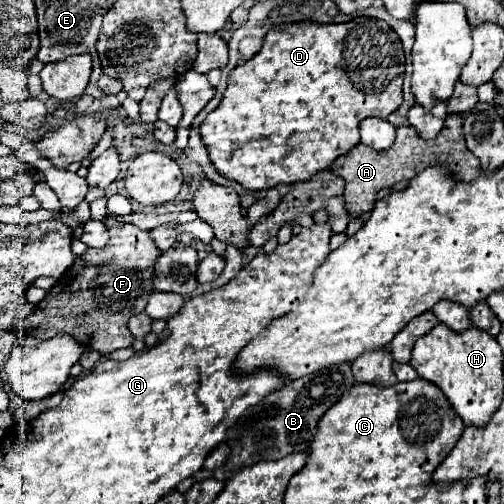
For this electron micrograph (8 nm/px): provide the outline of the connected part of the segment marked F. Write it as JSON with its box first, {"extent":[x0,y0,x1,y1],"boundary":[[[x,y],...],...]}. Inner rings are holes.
{"extent":[20,225,160,355],"boundary":[[[118,225],[110,229],[110,241],[102,249],[86,249],[74,259],[72,267],[58,279],[48,291],[46,299],[40,301],[30,319],[20,329],[20,335],[48,339],[58,333],[74,337],[78,343],[96,349],[102,355],[110,355],[120,347],[128,347],[134,335],[128,331],[128,319],[142,313],[148,297],[152,295],[154,263],[160,257],[150,233],[142,233],[132,245],[120,245]]]}

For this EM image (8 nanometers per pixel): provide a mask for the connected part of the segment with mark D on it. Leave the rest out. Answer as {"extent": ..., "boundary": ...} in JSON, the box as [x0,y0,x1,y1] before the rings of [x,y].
{"extent":[200,17,406,191],"boundary":[[[356,17],[348,23],[338,23],[338,25],[336,23],[334,25],[304,23],[304,25],[298,25],[296,31],[270,31],[264,37],[264,45],[262,45],[260,53],[256,53],[244,65],[232,69],[232,73],[228,75],[228,87],[224,91],[224,97],[222,97],[220,105],[212,113],[208,113],[208,117],[200,125],[200,135],[202,135],[202,141],[208,149],[208,155],[210,155],[210,161],[214,165],[214,169],[222,177],[226,177],[230,181],[236,181],[236,183],[244,185],[250,191],[270,189],[270,187],[276,187],[280,183],[290,185],[290,183],[298,183],[298,181],[308,181],[320,169],[330,167],[336,157],[344,155],[346,151],[350,151],[352,147],[358,145],[358,141],[360,141],[358,125],[360,125],[362,119],[366,119],[366,117],[386,119],[390,113],[394,113],[402,105],[404,63],[406,63],[404,61],[404,51],[402,51],[402,43],[400,43],[398,35],[390,29],[388,23],[378,21],[378,19],[370,19],[370,17]]]}

